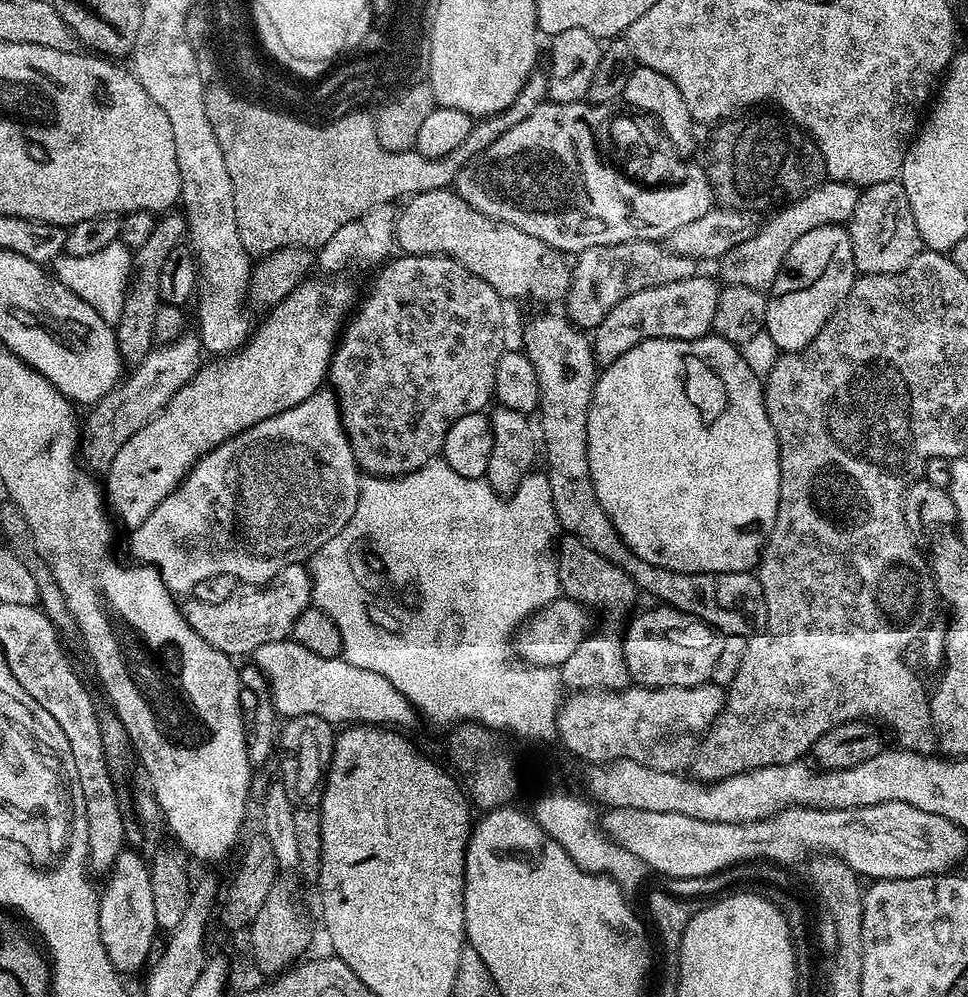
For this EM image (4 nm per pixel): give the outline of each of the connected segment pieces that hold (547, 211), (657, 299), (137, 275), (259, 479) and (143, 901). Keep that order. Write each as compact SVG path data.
M546 102L542 106L538 106L538 110L534 110L534 114L530 114L530 118L525 118L519 126L506 130L506 134L502 134L502 138L498 138L498 142L494 142L494 146L490 146L475 162L458 173L454 191L474 210L487 216L493 216L495 220L501 220L510 226L518 226L518 230L526 230L526 234L534 234L534 238L546 242L550 247L557 248L559 252L565 254L579 254L590 246L610 246L631 240L660 242L670 234L674 234L674 230L679 230L682 226L694 222L694 218L702 218L702 214L706 214L714 207L714 197L707 171L680 172L680 168L676 168L676 172L672 172L672 176L668 176L668 180L664 180L664 188L652 188L652 192L644 192L644 188L636 188L636 184L628 184L628 180L624 180L624 176L620 176L620 172L616 172L616 167L613 167L612 164L604 164L604 160L600 160L600 148L592 148L592 104L587 102L578 104Z
M697 274L682 282L666 282L666 286L650 286L622 298L610 314L594 330L596 363L614 363L626 350L647 340L697 340L713 331L714 310L718 310L721 285L715 279Z
M169 210L159 217L150 238L132 252L132 274L128 277L126 298L122 302L122 318L114 326L116 345L120 359L125 365L141 364L154 347L154 314L158 314L162 303L158 290L158 277L170 250L181 247L188 230L183 211Z
M321 390L315 392L310 398L306 398L306 402L298 402L298 406L258 422L253 428L248 428L242 434L235 436L233 440L227 440L226 443L218 445L213 452L206 453L188 471L184 481L150 513L146 522L142 522L142 526L131 529L129 536L132 537L128 540L128 548L132 551L133 558L136 559L133 561L155 568L160 573L162 582L174 594L181 594L180 592L191 594L194 586L202 582L202 578L211 578L213 574L230 574L236 581L246 584L267 584L286 566L311 561L313 554L322 546L326 546L326 542L330 542L330 538L334 538L334 534L338 534L342 526L346 526L358 502L361 479L362 473L356 464L344 423L340 417L340 406L336 403L335 395L331 391Z
M125 850L118 854L111 872L107 873L104 892L102 888L99 893L102 946L121 974L136 972L140 964L149 963L148 951L152 948L152 939L158 936L154 918L154 890L150 890L150 864L136 852L139 851Z

